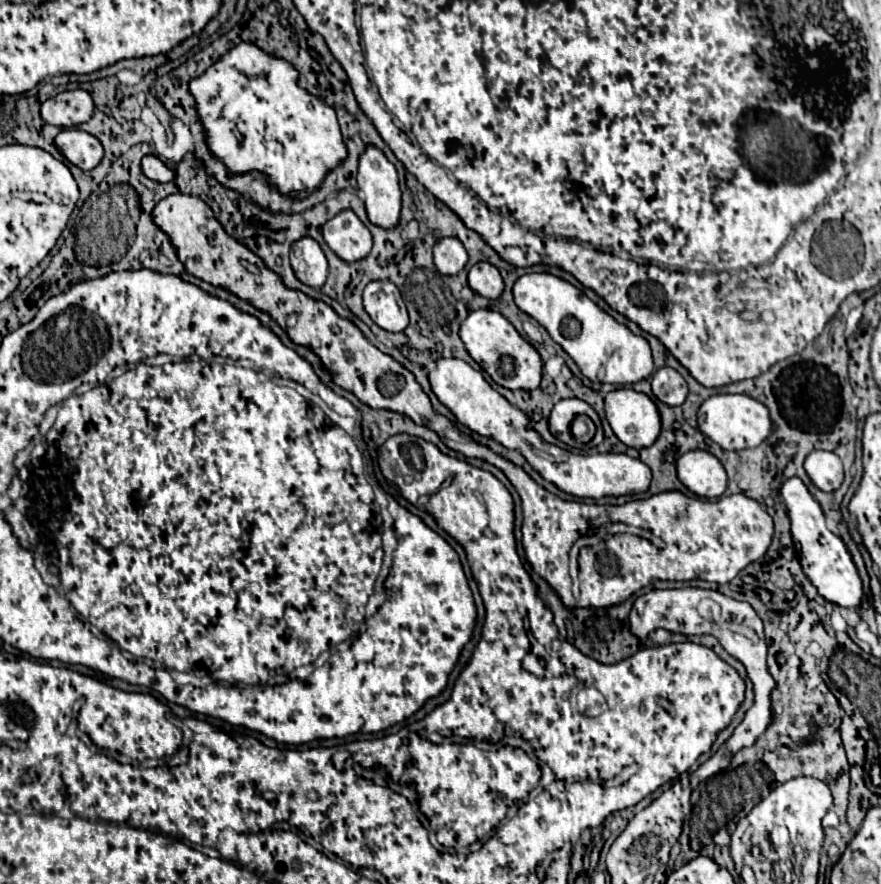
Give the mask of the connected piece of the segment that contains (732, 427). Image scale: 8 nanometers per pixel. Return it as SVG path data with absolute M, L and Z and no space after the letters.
M712 395L706 399L698 411L700 431L718 443L726 451L740 451L758 447L772 431L772 421L766 405L748 397L748 395Z

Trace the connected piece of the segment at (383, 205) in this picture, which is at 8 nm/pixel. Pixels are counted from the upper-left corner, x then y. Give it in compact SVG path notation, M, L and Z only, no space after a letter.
M366 145L364 153L358 159L358 189L366 201L366 211L374 225L380 225L384 229L392 229L398 225L400 199L402 199L400 185L398 185L398 173L396 173L394 165L386 159L386 155L374 145Z

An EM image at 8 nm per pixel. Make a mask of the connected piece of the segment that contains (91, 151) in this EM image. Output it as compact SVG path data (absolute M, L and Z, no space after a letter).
M62 129L56 137L56 147L72 165L80 167L82 171L94 169L104 157L102 143L94 135L80 129Z

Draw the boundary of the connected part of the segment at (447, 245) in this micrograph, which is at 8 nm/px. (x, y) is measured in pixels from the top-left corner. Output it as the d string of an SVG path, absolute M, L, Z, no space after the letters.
M442 237L434 245L434 265L442 275L456 275L464 269L468 253L456 237Z

